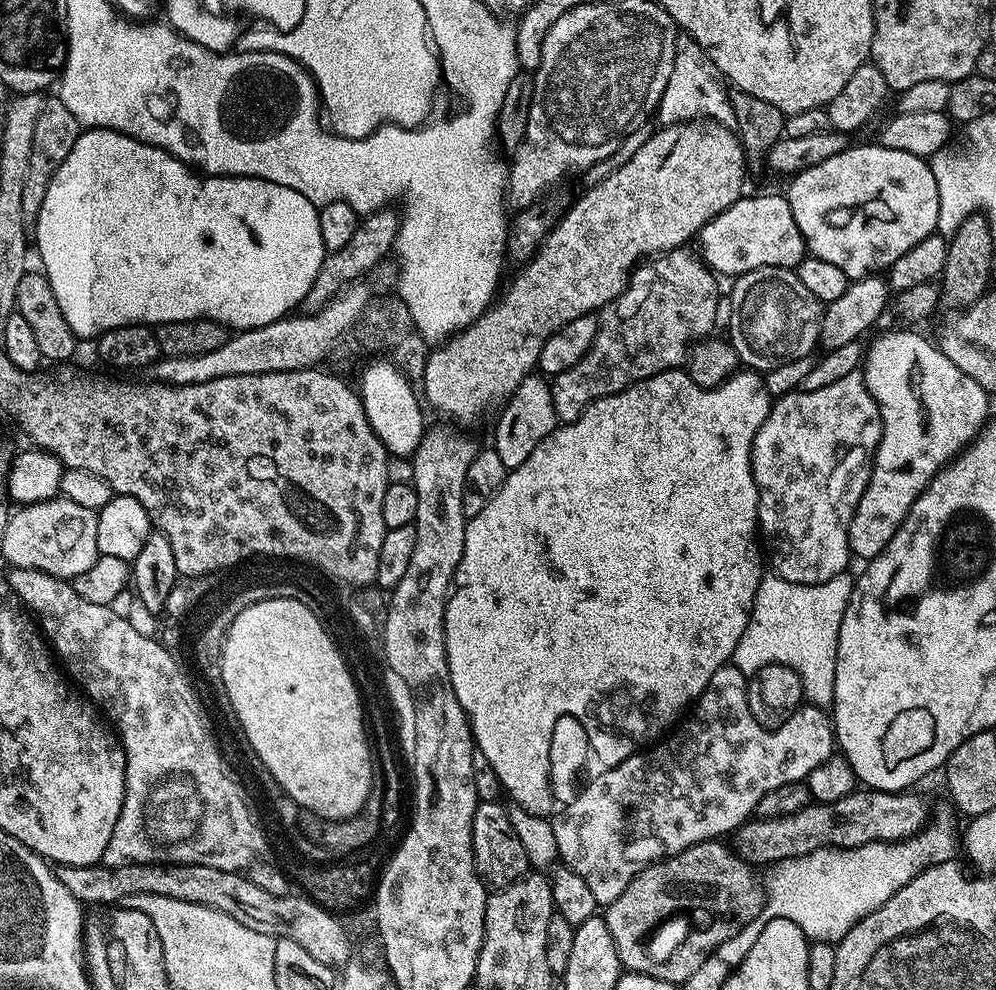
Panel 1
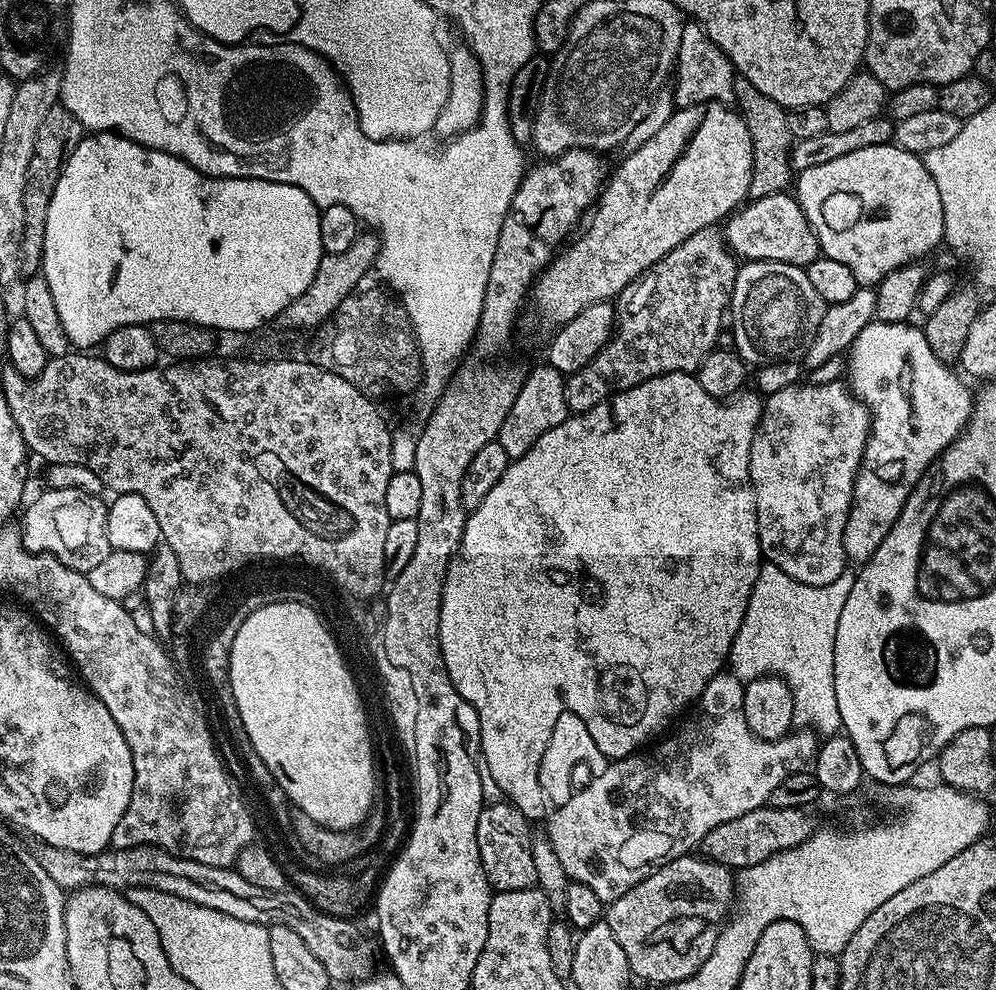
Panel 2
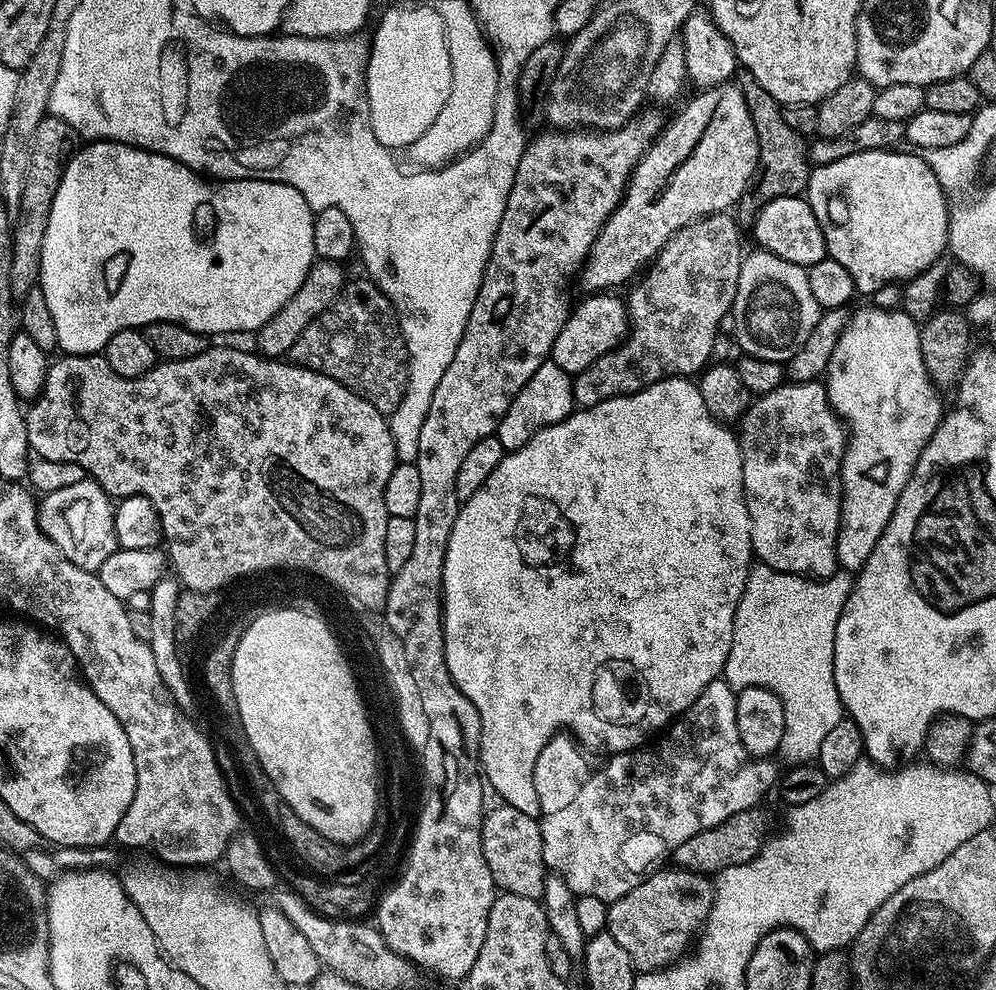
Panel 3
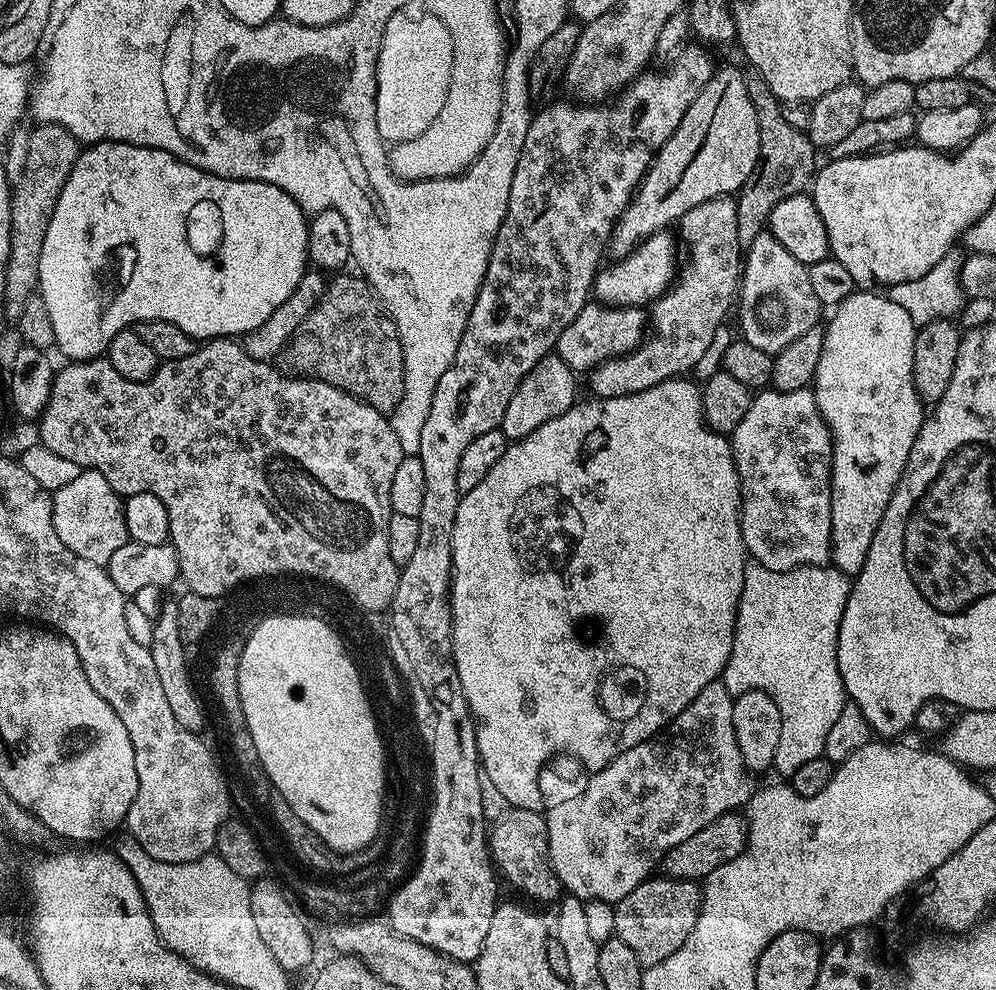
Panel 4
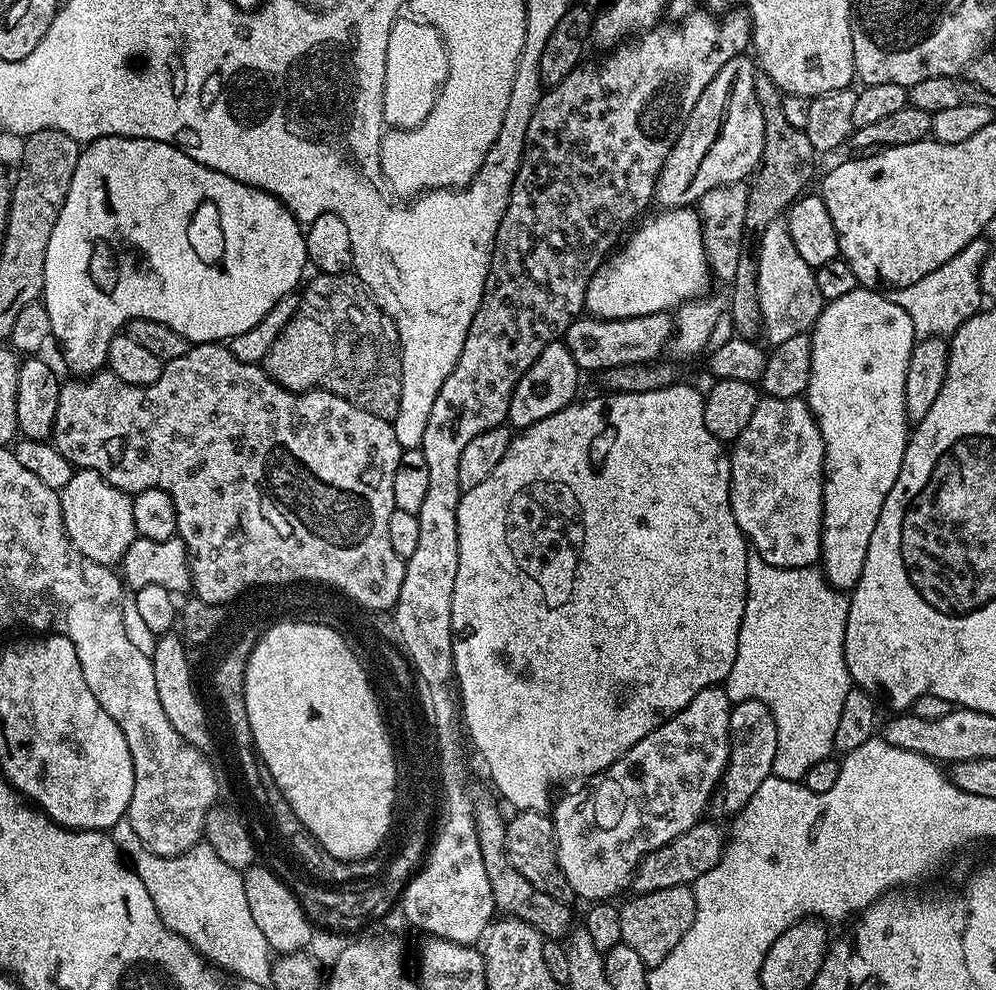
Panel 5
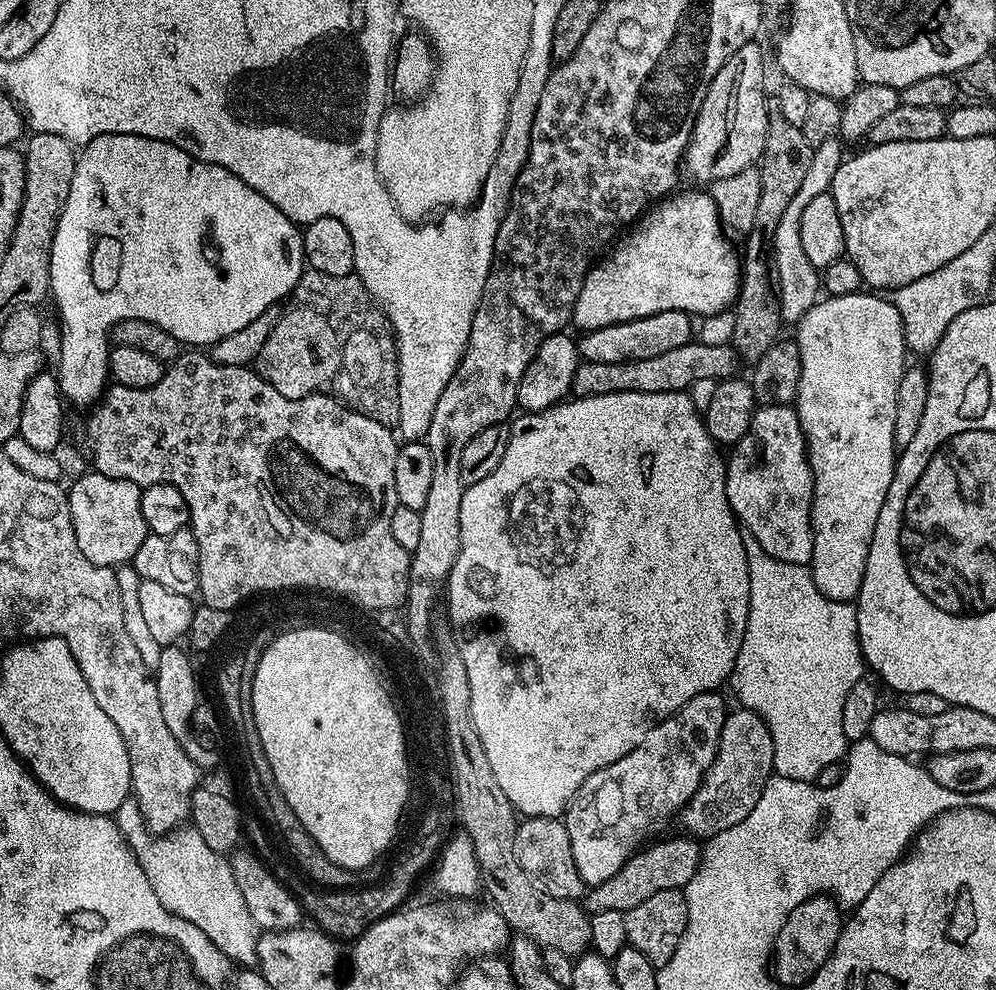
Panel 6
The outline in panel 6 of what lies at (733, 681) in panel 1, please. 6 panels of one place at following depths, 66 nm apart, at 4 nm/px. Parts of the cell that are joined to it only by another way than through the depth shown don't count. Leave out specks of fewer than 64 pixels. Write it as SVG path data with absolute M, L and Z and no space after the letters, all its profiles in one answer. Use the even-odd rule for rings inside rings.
M719 691L694 694L694 698L690 698L690 702L682 705L678 712L654 726L654 730L650 730L650 734L646 734L646 738L642 738L642 742L638 742L630 754L618 758L618 762L608 763L602 770L590 774L586 782L582 782L568 803L562 819L570 838L574 866L585 886L601 884L608 878L614 878L614 874L618 874L618 870L622 870L626 861L635 856L641 845L649 839L648 831L671 816L673 819L688 805L690 798L694 798L720 748L720 735L726 715L724 700L720 695Z

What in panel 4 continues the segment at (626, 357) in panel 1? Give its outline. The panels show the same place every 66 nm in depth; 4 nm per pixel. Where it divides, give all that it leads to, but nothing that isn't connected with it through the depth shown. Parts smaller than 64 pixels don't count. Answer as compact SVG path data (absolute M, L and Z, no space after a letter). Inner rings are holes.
M719 196L690 210L678 221L679 239L688 257L679 265L680 277L651 301L650 331L633 352L616 356L587 373L588 388L597 400L629 396L650 390L663 380L683 377L707 354L720 323L733 311L742 275L742 249L738 242L735 199Z

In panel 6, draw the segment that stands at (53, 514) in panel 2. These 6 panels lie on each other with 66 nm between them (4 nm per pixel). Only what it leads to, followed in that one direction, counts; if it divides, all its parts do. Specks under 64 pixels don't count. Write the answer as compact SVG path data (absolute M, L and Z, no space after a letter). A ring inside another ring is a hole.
M88 470L85 476L73 482L72 488L67 489L74 538L78 538L78 550L82 550L90 562L116 568L132 561L138 546L142 546L150 534L146 520L142 518L141 491L141 485L110 478L95 470Z

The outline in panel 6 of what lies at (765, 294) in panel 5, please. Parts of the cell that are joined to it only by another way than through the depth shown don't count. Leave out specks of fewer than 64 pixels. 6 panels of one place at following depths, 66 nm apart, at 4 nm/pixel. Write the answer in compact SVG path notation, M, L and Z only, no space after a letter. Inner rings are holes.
M832 137L822 144L821 147L813 149L812 160L806 175L798 186L797 193L791 198L786 212L782 214L780 222L775 227L770 240L770 258L772 261L772 272L774 275L774 286L776 297L780 304L780 317L790 324L799 323L806 310L816 304L820 296L820 275L819 269L813 266L803 249L802 236L799 233L802 213L806 210L808 203L818 195L827 192L832 187L834 174L844 159L842 153L843 145L837 137Z

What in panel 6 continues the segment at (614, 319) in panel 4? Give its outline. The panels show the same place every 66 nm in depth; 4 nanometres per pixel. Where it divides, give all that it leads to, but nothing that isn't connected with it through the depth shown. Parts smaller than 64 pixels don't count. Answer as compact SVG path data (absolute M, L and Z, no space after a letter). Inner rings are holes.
M662 310L646 318L638 318L614 326L602 326L602 330L585 332L576 340L576 349L580 351L581 361L634 362L655 358L658 354L678 350L678 346L693 343L692 323L694 320L689 313L682 310Z

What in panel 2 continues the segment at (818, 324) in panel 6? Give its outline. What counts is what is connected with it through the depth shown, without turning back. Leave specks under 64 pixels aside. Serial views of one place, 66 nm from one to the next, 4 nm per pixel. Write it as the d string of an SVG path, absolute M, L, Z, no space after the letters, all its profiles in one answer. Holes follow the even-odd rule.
M873 319L871 324L865 326L862 331L854 338L851 348L846 353L846 361L848 360L848 380L847 387L852 395L857 396L863 404L868 408L868 413L872 415L872 431L866 442L866 450L864 457L860 463L860 468L856 472L856 481L854 482L854 490L852 491L852 505L850 506L850 514L846 518L846 530L844 531L844 554L849 561L852 560L856 566L862 566L874 554L874 550L878 550L878 546L882 546L882 538L886 538L886 534L890 534L890 530L894 526L894 522L898 522L898 514L902 514L902 506L906 502L908 495L914 490L914 486L922 478L922 474L929 466L938 459L941 452L952 444L953 440L964 431L965 424L972 417L972 402L974 399L973 389L968 389L958 377L952 373L953 369L949 365L944 364L936 357L934 350L930 350L930 342L926 342L923 327L912 325L912 322L891 324L890 322Z

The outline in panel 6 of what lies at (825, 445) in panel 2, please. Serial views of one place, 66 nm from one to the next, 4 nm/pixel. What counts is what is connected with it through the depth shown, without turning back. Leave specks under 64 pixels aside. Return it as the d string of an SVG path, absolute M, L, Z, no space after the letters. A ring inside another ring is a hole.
M762 404L757 407L754 418L750 422L750 430L742 434L742 438L731 449L733 460L727 461L726 467L726 494L732 507L733 514L736 515L737 521L742 525L743 531L754 534L758 538L758 546L770 554L770 558L778 558L782 562L791 564L811 565L812 562L812 471L808 465L808 442L804 438L804 431L800 425L800 419L792 404Z

